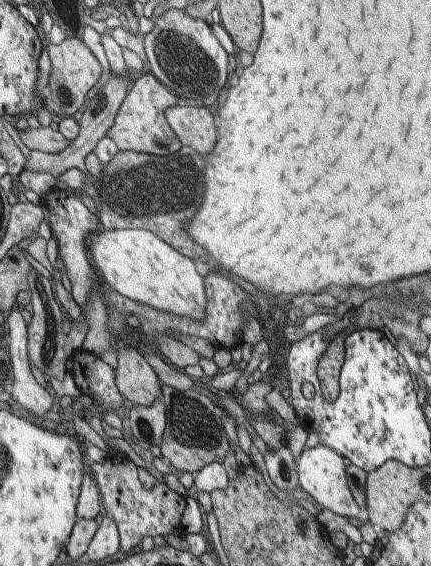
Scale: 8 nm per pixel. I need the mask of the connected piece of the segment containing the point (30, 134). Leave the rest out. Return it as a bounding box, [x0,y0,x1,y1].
[19,123,72,154]

